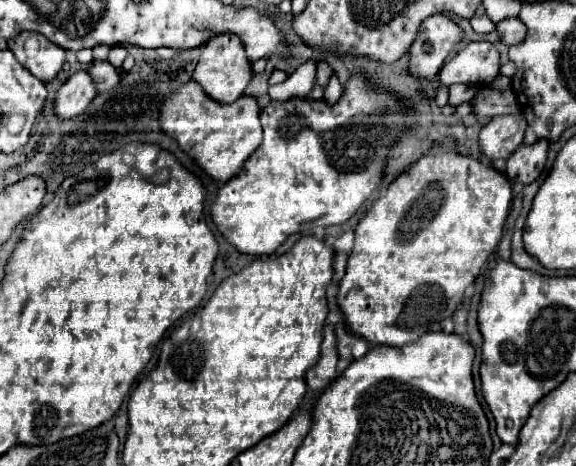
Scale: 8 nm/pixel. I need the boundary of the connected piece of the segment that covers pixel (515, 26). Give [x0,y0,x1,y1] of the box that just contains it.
[497,17,527,47]

